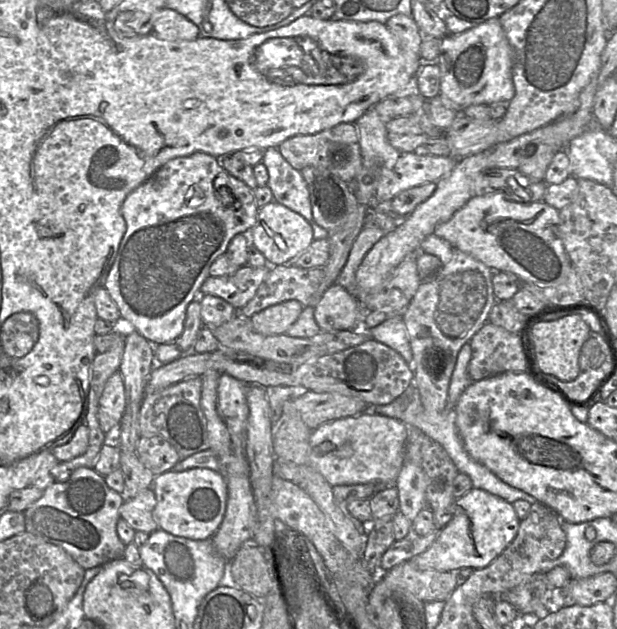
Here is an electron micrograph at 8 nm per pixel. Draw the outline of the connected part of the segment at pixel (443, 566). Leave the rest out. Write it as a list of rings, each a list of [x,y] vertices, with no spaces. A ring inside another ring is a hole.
[[[472,488],[452,504],[452,517],[430,547],[409,559],[419,570],[458,572],[461,568],[481,569],[491,564],[515,539],[521,520],[513,504],[485,490]]]

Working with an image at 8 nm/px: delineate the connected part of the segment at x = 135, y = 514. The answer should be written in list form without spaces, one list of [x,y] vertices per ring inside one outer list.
[[[152,488],[140,491],[135,497],[126,499],[119,509],[119,515],[135,531],[152,533],[158,529],[154,518],[156,497]]]

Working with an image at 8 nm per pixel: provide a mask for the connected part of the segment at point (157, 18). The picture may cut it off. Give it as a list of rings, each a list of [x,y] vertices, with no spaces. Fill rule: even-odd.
[[[167,7],[154,14],[152,33],[168,41],[193,41],[200,37],[199,28],[193,22]]]

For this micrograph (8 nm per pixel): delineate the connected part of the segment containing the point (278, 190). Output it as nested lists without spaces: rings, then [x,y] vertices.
[[[272,147],[264,150],[264,155],[261,162],[266,166],[268,171],[269,178],[267,186],[273,193],[273,200],[302,215],[313,228],[314,240],[328,239],[330,232],[319,226],[313,218],[309,189],[301,172],[295,169],[283,157],[278,148]]]

